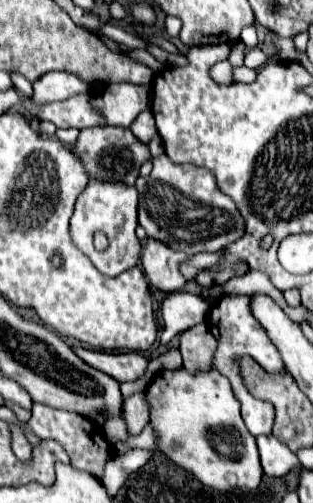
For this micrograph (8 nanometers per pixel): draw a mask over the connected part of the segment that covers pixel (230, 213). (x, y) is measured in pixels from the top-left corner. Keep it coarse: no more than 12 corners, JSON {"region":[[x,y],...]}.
{"region":[[151,157],[139,225],[173,251],[219,251],[245,221],[215,175]]}

